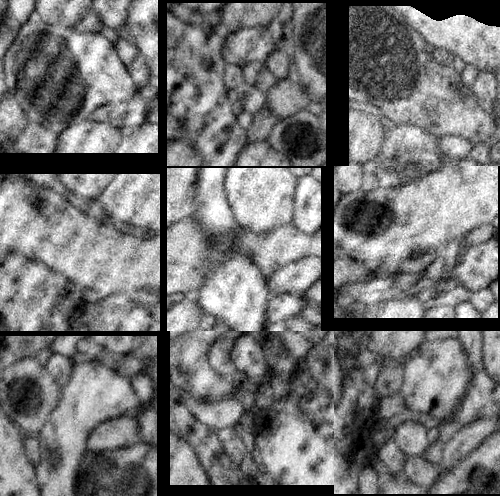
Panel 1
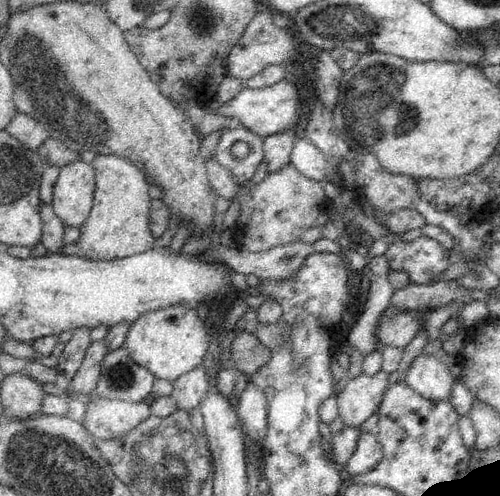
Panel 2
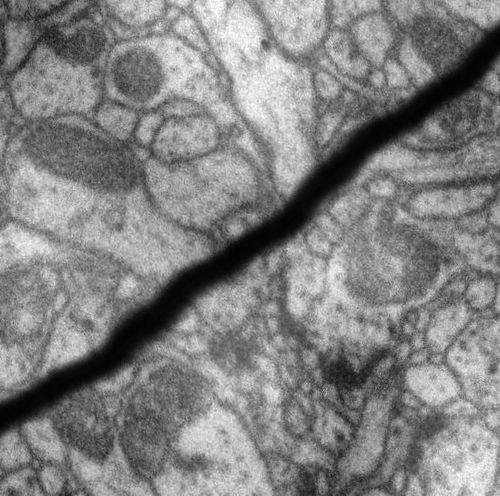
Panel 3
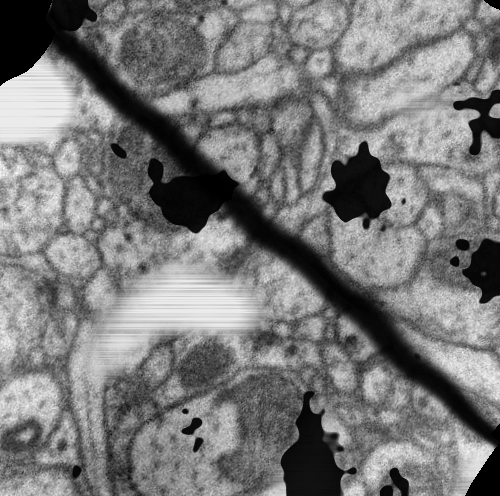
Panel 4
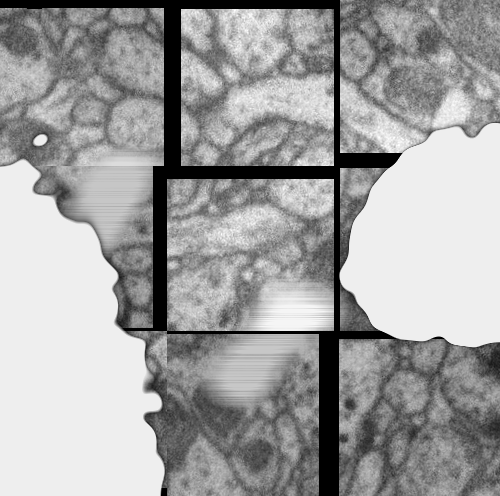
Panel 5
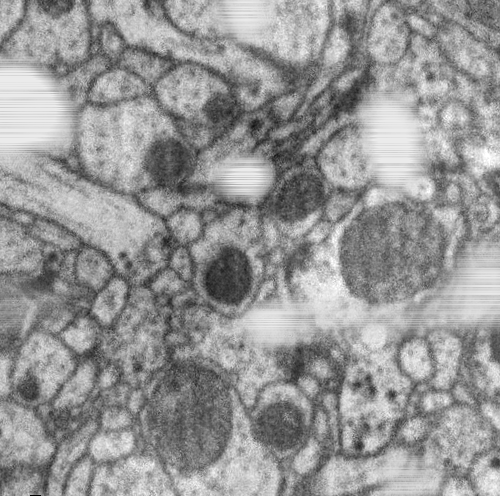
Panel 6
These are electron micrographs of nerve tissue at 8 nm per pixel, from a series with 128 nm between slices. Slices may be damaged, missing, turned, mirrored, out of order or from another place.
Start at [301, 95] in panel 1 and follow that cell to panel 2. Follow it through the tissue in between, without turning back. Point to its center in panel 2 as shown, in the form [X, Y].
[88, 376]

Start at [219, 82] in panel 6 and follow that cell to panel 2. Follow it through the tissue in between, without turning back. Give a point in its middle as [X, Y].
[73, 202]

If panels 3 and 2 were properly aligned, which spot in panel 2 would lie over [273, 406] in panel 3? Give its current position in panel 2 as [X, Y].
[389, 203]

